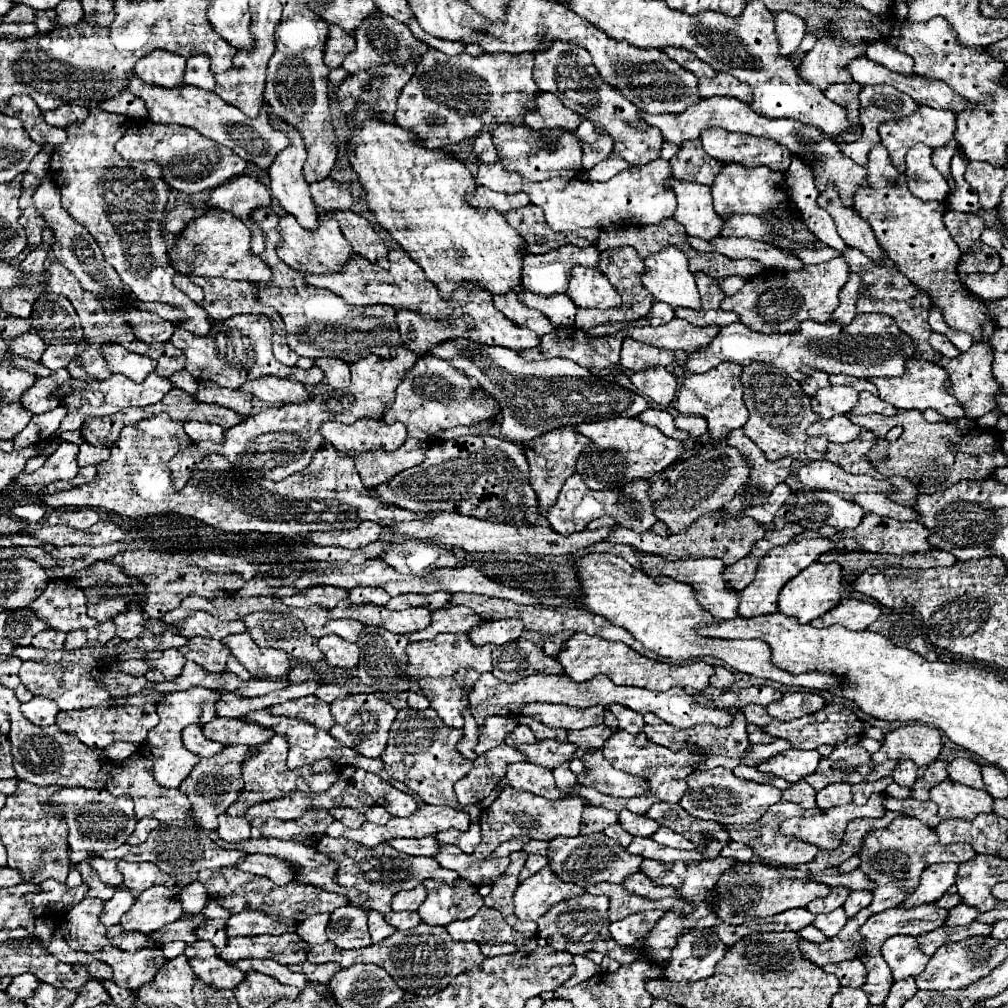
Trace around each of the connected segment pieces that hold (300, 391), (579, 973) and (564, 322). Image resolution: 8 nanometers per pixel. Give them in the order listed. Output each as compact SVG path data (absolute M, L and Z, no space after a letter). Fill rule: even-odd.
M273 375L267 379L255 379L251 383L245 383L241 389L273 405L305 403L313 399L313 393L303 383L293 381L293 379L275 379Z
M575 955L575 975L565 983L565 987L569 985L579 985L587 979L591 979L595 973L599 973L601 967L595 965L593 961L589 961L585 955Z
M521 291L519 299L531 307L531 309L539 309L541 313L545 313L553 327L573 327L575 325L575 313L577 307L571 303L571 299L567 295L549 295L549 297L541 297L541 295L533 295L529 291Z

